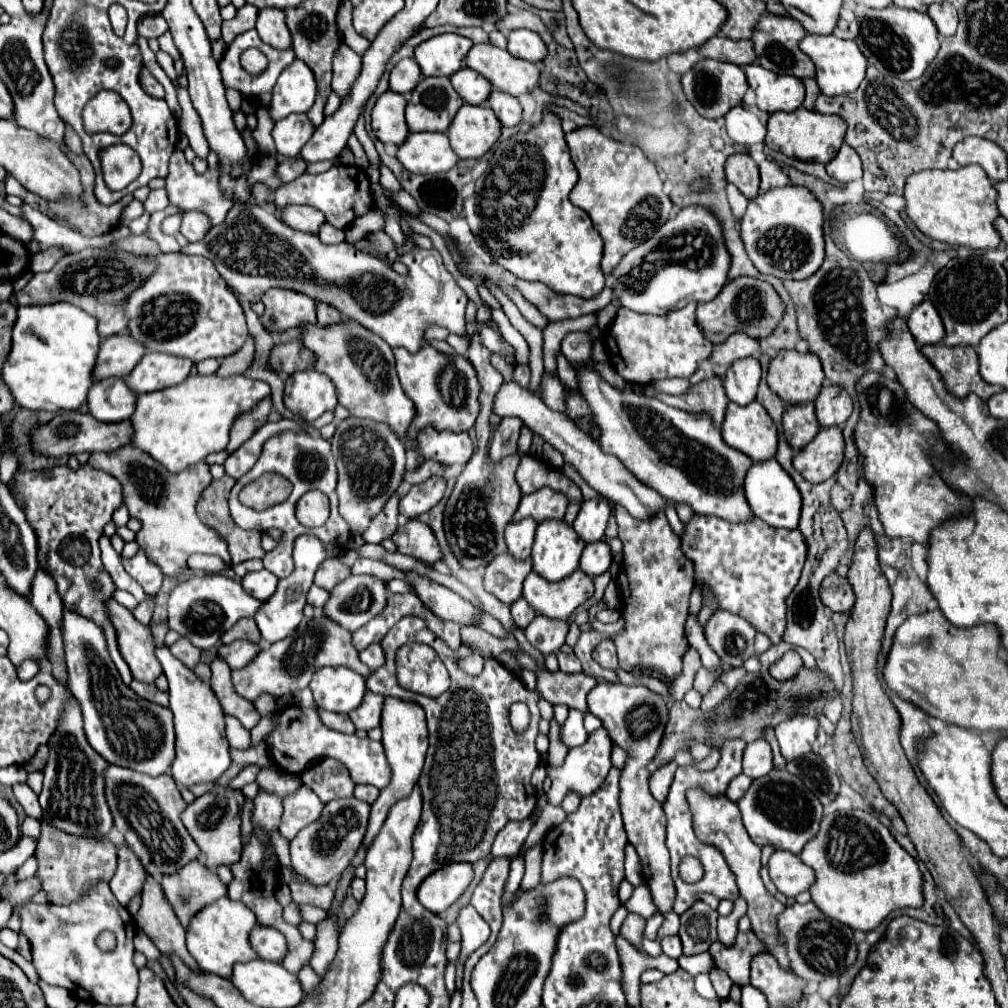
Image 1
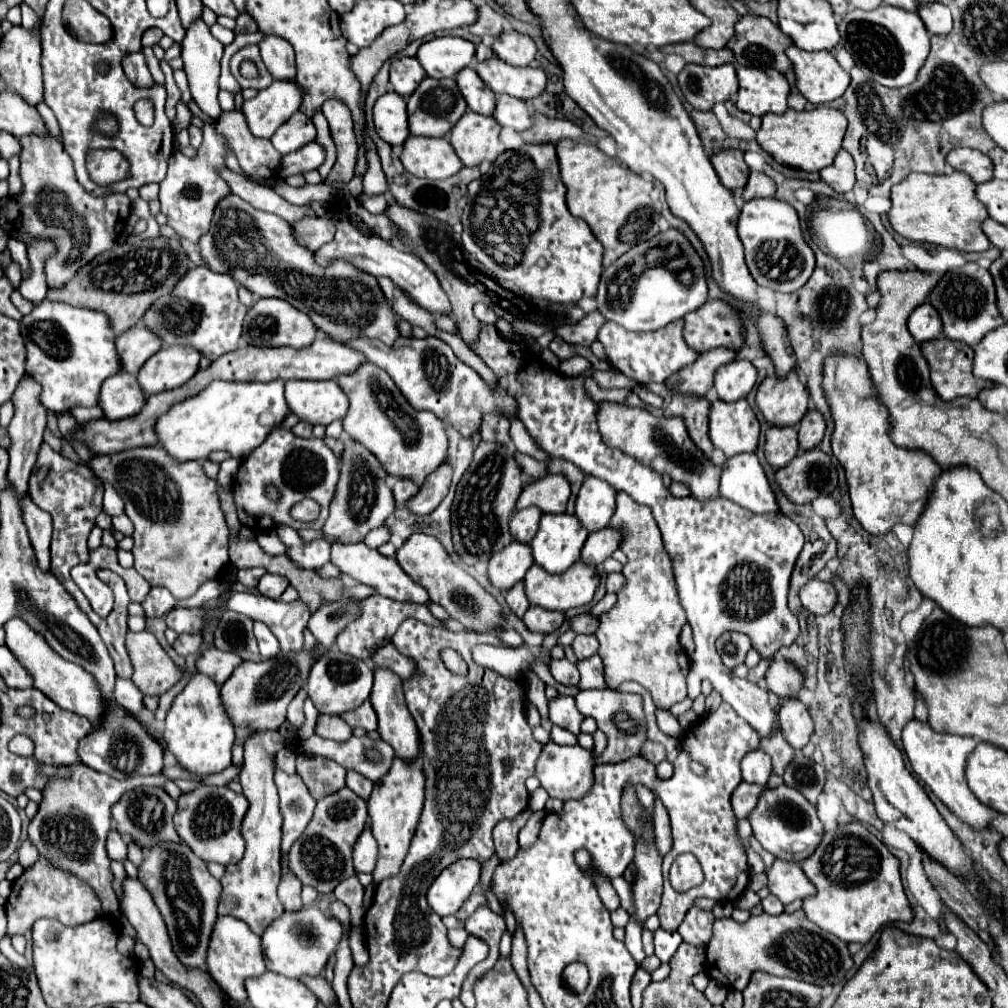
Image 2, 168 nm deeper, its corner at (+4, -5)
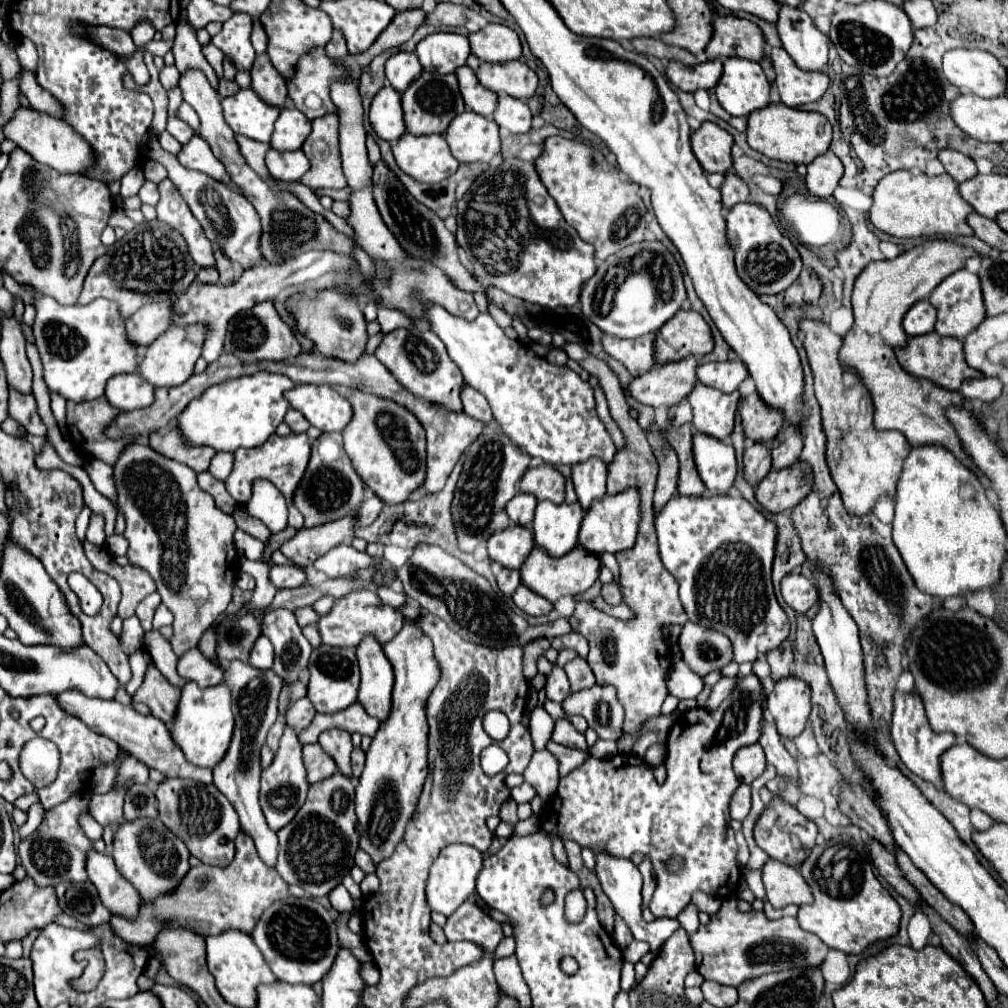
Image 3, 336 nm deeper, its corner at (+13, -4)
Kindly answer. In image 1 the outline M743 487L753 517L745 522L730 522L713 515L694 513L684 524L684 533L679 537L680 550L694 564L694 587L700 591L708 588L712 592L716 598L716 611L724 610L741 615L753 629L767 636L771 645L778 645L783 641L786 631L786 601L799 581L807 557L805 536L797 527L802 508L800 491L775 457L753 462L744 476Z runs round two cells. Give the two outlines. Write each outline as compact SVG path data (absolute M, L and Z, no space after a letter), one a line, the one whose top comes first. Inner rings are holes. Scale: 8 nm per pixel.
M775 457L763 462L753 462L744 476L743 487L744 497L746 497L746 502L753 512L753 517L760 518L773 528L797 528L802 508L800 491Z
M696 514L684 524L684 533L679 537L680 550L694 564L694 587L702 591L708 588L716 598L716 611L724 610L741 615L753 629L767 636L771 645L783 641L787 625L788 595L799 581L807 557L805 536L798 529L773 528L758 517L745 522L730 522L713 515Z

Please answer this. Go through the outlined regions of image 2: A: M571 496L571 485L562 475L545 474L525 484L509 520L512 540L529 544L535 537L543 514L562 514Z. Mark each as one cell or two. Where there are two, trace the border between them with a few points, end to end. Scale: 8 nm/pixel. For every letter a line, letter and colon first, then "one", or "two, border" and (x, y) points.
A: two, border (515, 511), (534, 505), (543, 513)

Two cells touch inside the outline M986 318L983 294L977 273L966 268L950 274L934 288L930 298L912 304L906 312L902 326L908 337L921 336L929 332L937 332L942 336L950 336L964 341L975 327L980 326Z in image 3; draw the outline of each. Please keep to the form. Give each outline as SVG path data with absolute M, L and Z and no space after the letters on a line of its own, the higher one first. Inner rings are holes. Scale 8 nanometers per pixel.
M966 268L950 274L934 288L930 294L929 303L936 311L934 332L942 336L950 336L964 341L975 327L980 326L986 318L983 294L977 273L967 271Z
M929 299L920 300L912 304L906 312L902 326L908 337L921 336L934 332L936 311Z

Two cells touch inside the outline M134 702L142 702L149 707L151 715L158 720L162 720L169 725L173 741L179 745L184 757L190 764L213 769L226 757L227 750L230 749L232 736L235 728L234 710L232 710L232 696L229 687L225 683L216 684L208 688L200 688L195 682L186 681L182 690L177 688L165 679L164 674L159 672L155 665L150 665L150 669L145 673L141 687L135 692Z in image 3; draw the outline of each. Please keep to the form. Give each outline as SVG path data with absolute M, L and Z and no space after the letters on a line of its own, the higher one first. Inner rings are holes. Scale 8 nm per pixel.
M152 664L145 673L141 687L132 697L134 702L148 706L151 715L170 726L175 720L181 693L180 688L171 685Z
M186 681L181 691L175 720L169 726L173 741L179 745L190 764L213 769L226 757L235 728L229 687L222 682L216 686L200 688L195 682Z

